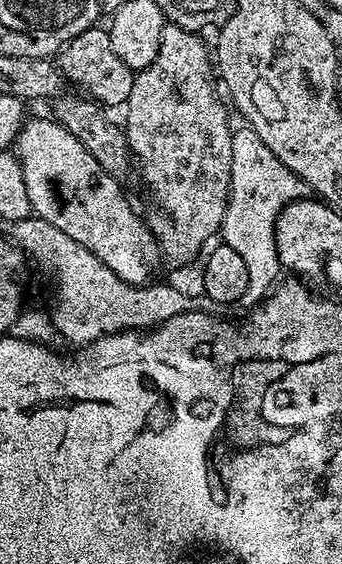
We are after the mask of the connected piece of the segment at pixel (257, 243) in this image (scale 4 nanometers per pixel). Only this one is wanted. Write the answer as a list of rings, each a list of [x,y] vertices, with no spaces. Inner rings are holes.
[[[248,125],[236,128],[231,134],[232,166],[230,167],[230,195],[221,230],[222,242],[236,251],[248,269],[249,284],[241,299],[240,308],[250,311],[259,305],[278,280],[281,273],[276,249],[276,219],[284,205],[302,200],[306,185],[289,171],[265,146],[261,137]]]

